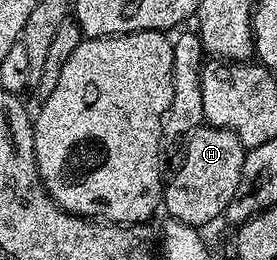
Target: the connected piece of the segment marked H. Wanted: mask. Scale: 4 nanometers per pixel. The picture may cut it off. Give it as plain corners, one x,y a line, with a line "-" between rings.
204,125
186,136
183,149
183,160
175,176
166,180
161,203
165,211
167,207
166,214
170,218
199,229
202,223
211,223
218,215
220,218
226,212
229,201
237,195
245,148
229,129

